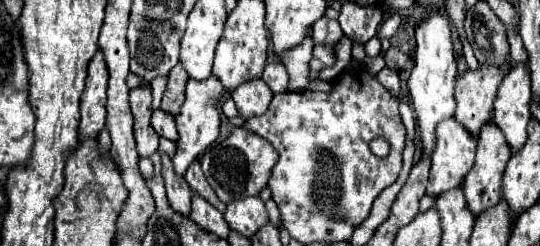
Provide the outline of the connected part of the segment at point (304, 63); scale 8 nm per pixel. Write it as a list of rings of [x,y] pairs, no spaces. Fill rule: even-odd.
[[[311,32],[303,38],[301,44],[297,44],[291,50],[285,50],[281,54],[281,62],[285,64],[289,72],[289,90],[305,90],[309,78],[309,60],[311,60],[311,48],[313,48],[313,38]]]

